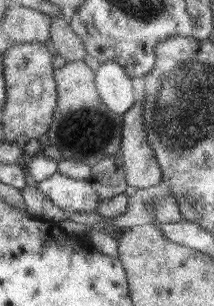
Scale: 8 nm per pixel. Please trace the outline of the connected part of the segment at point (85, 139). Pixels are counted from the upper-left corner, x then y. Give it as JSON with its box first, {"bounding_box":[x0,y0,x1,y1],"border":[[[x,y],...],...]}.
{"bounding_box":[46,60,122,166],"border":[[[82,60],[65,61],[65,64],[54,70],[53,79],[56,87],[56,106],[53,110],[51,123],[46,131],[48,143],[55,146],[65,160],[86,161],[93,166],[105,156],[118,155],[120,151],[122,115],[109,111],[96,92],[94,85],[94,71]]]}

